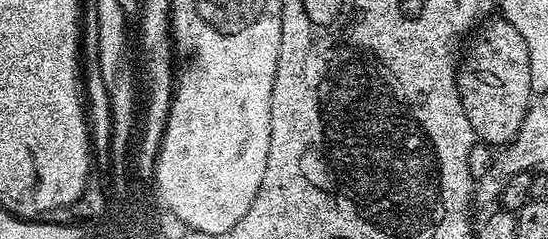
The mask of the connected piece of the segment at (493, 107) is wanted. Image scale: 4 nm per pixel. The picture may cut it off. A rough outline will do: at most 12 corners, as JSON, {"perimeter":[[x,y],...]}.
{"perimeter":[[484,18],[458,64],[465,117],[498,149],[531,108],[529,49]]}

